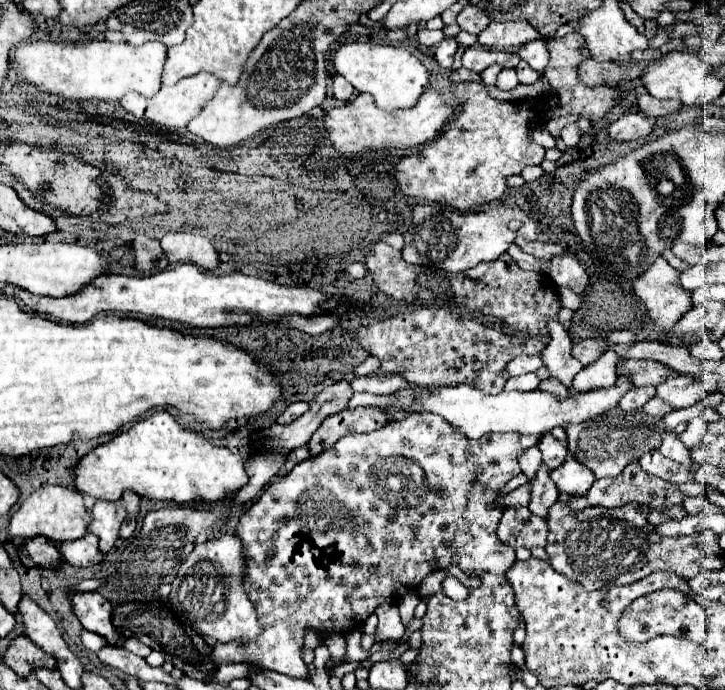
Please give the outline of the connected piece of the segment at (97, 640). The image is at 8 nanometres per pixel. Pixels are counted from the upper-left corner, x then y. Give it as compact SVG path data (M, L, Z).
M83 630L83 632L81 632L79 640L81 640L81 644L83 644L83 646L85 646L87 650L91 650L91 652L97 652L99 648L107 646L105 638L101 638L99 634L93 634L93 632L87 632L87 630Z

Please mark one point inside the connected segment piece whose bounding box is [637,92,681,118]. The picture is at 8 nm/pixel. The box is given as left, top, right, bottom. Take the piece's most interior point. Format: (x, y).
(651, 106)

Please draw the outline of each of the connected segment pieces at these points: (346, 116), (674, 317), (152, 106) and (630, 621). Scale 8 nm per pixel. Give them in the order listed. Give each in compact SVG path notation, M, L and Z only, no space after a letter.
M427 88L419 102L405 110L393 110L385 112L379 106L375 106L371 94L359 94L355 100L333 108L325 116L325 128L329 130L329 140L337 148L337 152L361 152L361 150L381 150L381 148L411 148L425 142L435 140L443 126L453 116L455 106L449 104L449 98L445 92Z
M661 256L633 280L635 294L647 306L649 316L663 332L669 332L691 308L691 294L677 288L677 270Z
M199 72L195 76L189 76L189 78L181 78L175 86L163 86L153 98L145 98L137 92L129 92L125 94L119 104L129 112L133 114L135 118L145 118L145 120L151 120L163 128L169 128L169 130L175 130L175 128L185 128L197 114L199 110L203 108L203 104L215 94L219 86L219 80L207 72Z
M667 588L667 590L657 590L637 598L625 610L617 626L621 636L629 642L643 642L643 636L657 636L657 634L673 634L673 636L683 636L683 638L691 638L693 642L699 642L699 638L705 636L705 622L707 622L707 616L697 602L693 602L691 598L687 598L677 590Z

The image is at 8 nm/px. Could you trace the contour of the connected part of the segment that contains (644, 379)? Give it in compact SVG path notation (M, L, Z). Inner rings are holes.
M619 360L617 362L617 376L627 376L631 384L635 386L647 386L647 384L661 384L665 382L673 372L659 362L653 360Z

